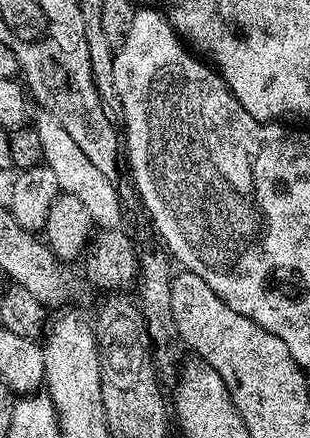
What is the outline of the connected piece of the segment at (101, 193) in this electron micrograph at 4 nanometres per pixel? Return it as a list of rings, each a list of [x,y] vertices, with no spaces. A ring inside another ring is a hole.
[[[40,109],[34,117],[34,128],[38,131],[38,139],[42,139],[42,151],[44,152],[43,164],[54,171],[54,176],[58,179],[58,187],[61,193],[69,193],[86,206],[86,211],[90,211],[90,219],[93,226],[104,228],[121,228],[120,219],[120,197],[116,194],[113,178],[102,175],[90,159],[86,159],[86,154],[78,148],[78,143],[70,139],[70,134],[66,132],[66,127],[50,115],[50,111]]]

